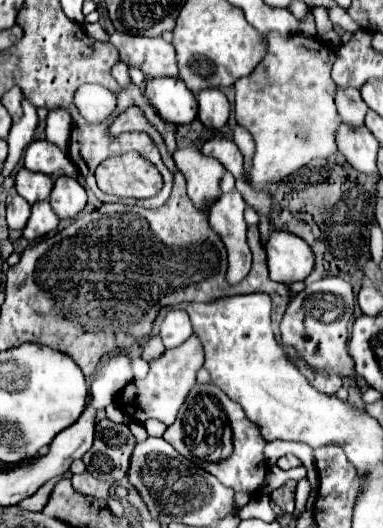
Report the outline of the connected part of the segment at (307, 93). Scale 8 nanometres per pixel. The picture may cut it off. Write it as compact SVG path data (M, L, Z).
M292 34L288 38L282 36L268 36L268 52L264 60L256 66L250 76L236 80L236 108L234 116L240 126L244 126L256 144L252 156L252 168L248 172L250 186L258 192L276 192L278 186L284 182L286 176L300 170L314 158L328 158L336 152L334 132L340 124L340 116L334 106L334 90L336 84L330 76L330 68L336 60L336 50L318 38L302 38Z

